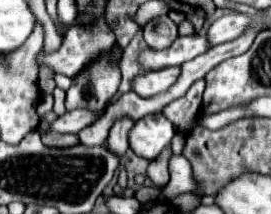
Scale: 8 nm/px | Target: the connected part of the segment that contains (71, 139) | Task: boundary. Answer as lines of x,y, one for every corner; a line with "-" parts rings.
47,131
41,135
41,141
47,147
69,147
69,145
77,145
77,135
71,133
57,133
57,131

